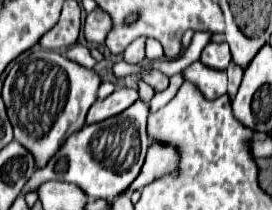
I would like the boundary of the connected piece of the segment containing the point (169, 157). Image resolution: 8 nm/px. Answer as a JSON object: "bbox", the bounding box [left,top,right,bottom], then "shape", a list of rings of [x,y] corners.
{"bbox":[126,142,180,192],"shape":[[[152,142],[146,162],[138,174],[138,178],[128,186],[126,192],[136,192],[142,190],[144,186],[152,184],[154,180],[168,176],[168,174],[176,174],[178,172],[178,164],[180,164],[180,152],[176,146],[172,144],[162,144],[162,142]]]}

